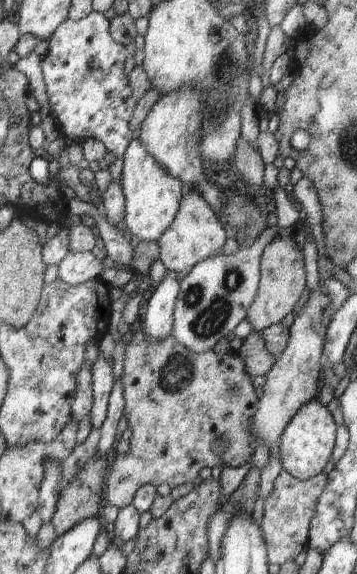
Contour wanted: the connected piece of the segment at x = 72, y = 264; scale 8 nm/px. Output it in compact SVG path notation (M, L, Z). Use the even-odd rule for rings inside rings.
M70 251L58 266L58 278L69 286L79 286L93 278L101 278L109 265L95 258L92 252Z

